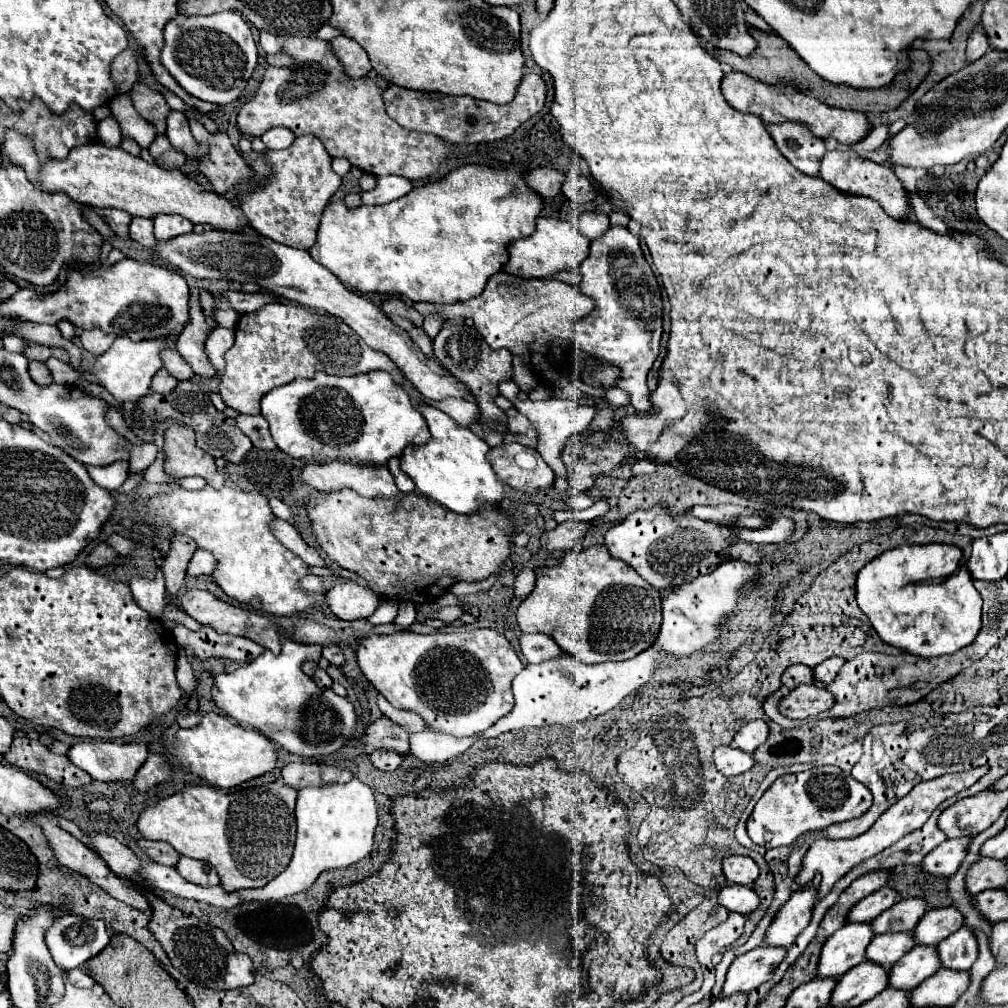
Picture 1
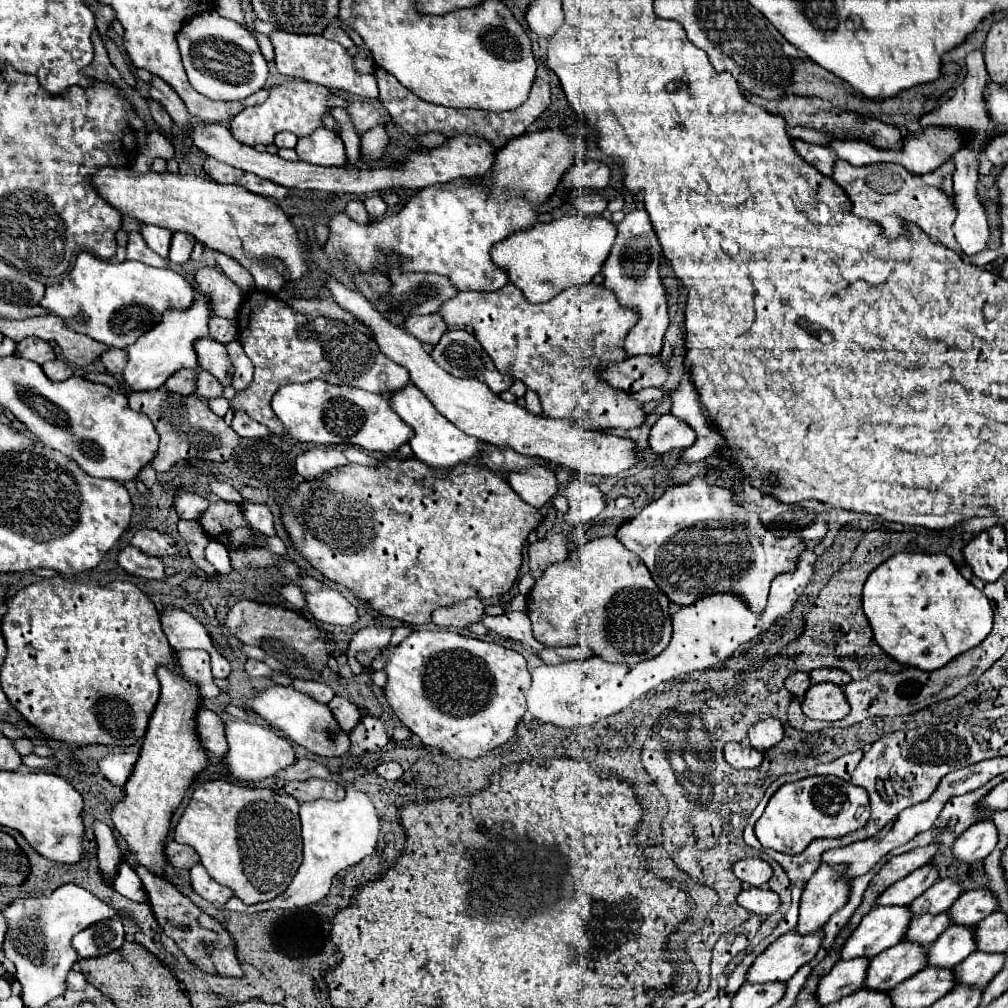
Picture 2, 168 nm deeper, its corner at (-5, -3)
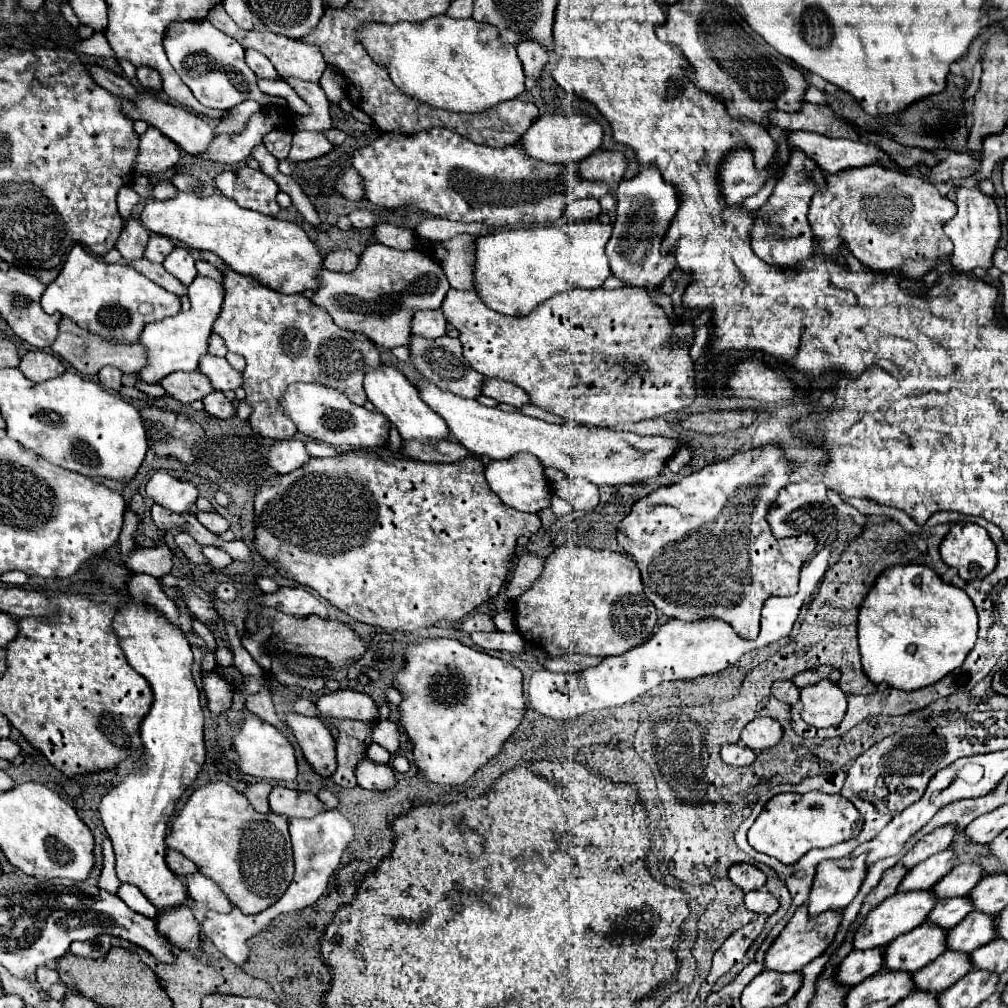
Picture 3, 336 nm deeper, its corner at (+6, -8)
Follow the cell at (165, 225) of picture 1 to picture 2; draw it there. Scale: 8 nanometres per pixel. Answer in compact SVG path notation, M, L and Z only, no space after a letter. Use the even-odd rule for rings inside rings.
M174 232L172 234L172 244L170 244L170 254L168 258L176 264L184 264L190 258L190 252L194 248L196 238L186 232Z

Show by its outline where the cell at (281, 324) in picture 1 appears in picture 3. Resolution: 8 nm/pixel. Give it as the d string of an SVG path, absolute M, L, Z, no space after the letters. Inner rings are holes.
M225 265L221 275L225 285L225 303L223 303L223 313L219 321L215 321L213 325L213 333L217 333L225 341L227 351L243 355L247 359L247 367L243 371L243 379L245 379L243 389L247 391L245 401L253 407L253 413L249 417L251 427L259 435L281 441L281 439L291 439L297 433L297 427L293 425L291 419L287 419L285 415L277 415L277 399L285 393L285 389L291 383L297 383L297 381L319 383L331 389L339 389L355 405L363 405L367 401L363 391L363 377L369 367L381 365L375 343L371 343L363 333L353 333L337 327L331 315L323 307L315 305L311 299L307 299L301 293L283 295L277 291L271 291L269 287L261 285L253 277L233 271L229 265Z

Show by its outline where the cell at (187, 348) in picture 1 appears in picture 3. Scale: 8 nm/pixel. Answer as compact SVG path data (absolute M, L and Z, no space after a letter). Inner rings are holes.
M209 353L205 357L201 357L199 371L205 373L211 379L211 383L215 383L215 389L221 389L221 391L237 389L243 385L243 375L237 369L233 369L227 363L227 359L213 357Z

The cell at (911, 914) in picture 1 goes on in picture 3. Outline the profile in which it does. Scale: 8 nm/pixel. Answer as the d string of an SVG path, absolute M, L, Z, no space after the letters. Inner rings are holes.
M977 863L955 865L949 875L945 875L933 889L939 897L959 897L967 895L983 879L983 867Z

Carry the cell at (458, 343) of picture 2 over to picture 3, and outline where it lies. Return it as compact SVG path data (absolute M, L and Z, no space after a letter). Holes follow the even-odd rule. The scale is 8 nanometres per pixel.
M443 335L439 339L423 339L423 337L411 337L411 363L413 367L433 385L437 385L443 391L451 391L459 397L475 399L481 395L483 377L467 363L467 359L461 353L461 343L457 339L451 339L449 335Z

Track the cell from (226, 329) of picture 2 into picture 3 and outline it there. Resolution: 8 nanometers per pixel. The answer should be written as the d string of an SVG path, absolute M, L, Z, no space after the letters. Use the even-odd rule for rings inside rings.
M211 335L211 341L209 341L209 353L211 355L217 355L217 357L225 357L227 355L227 349L225 349L225 343L219 335Z

